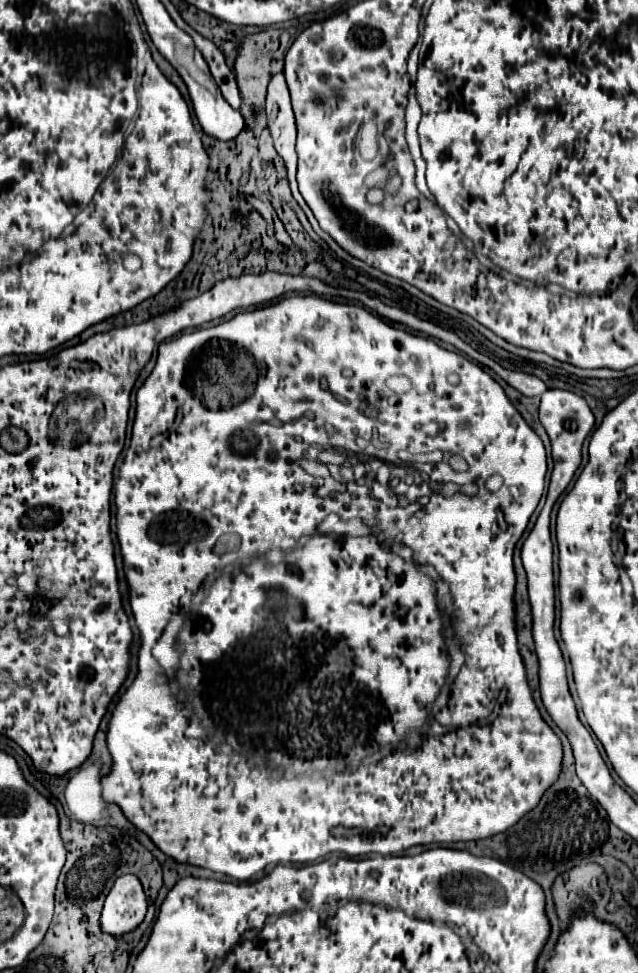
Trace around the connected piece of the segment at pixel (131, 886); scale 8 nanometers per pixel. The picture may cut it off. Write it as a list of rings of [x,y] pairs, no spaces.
[[[125,874],[115,880],[111,892],[107,894],[103,912],[101,912],[101,928],[107,934],[121,936],[137,928],[147,912],[147,896],[137,876]]]

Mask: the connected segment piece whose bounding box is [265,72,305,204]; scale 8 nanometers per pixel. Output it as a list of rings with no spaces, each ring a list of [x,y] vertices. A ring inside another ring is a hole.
[[[279,72],[271,78],[269,82],[269,92],[267,92],[267,124],[269,132],[275,144],[277,154],[283,158],[287,172],[289,172],[289,184],[295,200],[299,204],[305,204],[303,196],[297,190],[297,180],[295,180],[295,170],[297,170],[297,154],[295,154],[295,116],[291,110],[291,100],[289,100],[289,90],[285,84],[285,76]]]

